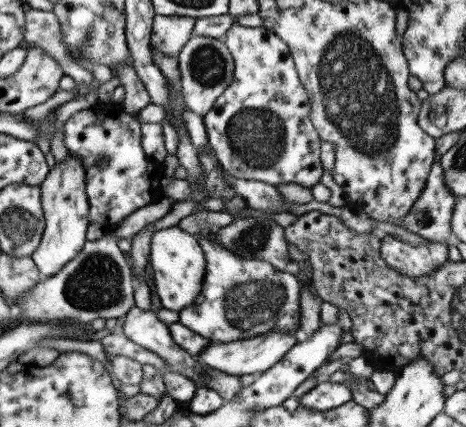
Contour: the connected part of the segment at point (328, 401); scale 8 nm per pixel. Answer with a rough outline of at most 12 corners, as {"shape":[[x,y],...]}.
{"shape":[[321,382],[297,400],[313,411],[351,401],[345,383]]}

